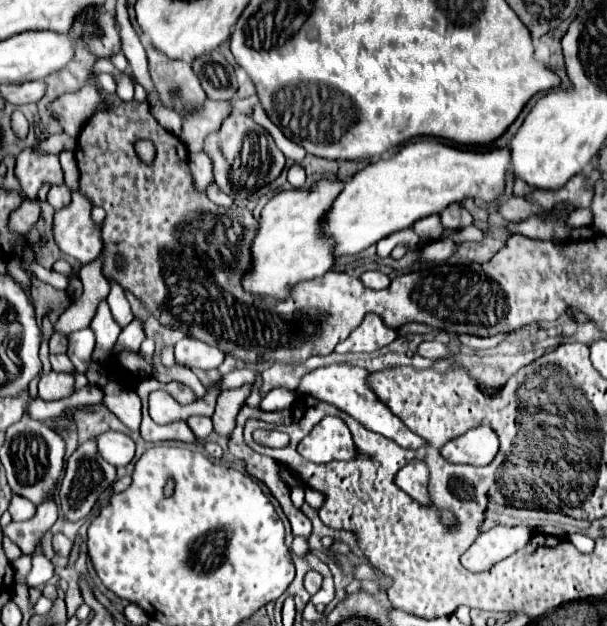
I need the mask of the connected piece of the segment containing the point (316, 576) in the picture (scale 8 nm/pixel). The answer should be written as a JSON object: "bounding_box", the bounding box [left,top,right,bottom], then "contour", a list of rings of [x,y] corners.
{"bounding_box":[305,570,323,594],"contour":[[[309,570],[307,576],[305,576],[305,588],[307,588],[307,592],[309,594],[315,594],[321,588],[321,584],[323,584],[323,576],[319,572]]]}

